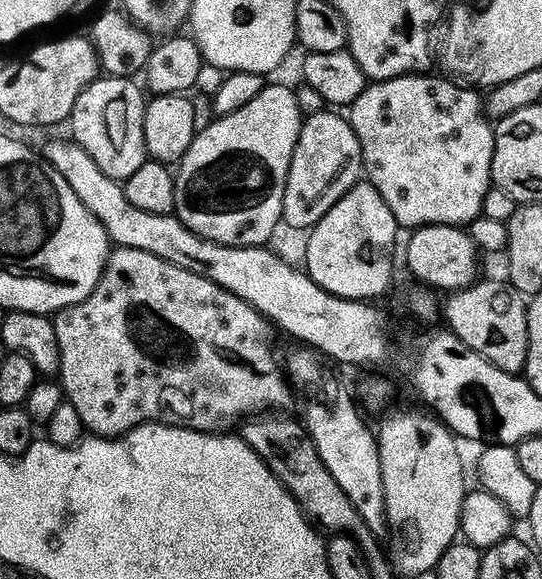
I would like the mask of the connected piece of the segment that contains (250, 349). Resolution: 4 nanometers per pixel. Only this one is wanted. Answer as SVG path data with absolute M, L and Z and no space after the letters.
M118 246L110 253L105 262L105 270L95 284L91 296L87 296L79 304L58 310L52 315L55 328L55 340L59 344L59 381L64 401L75 404L86 431L98 438L120 438L128 430L140 426L142 422L158 421L166 424L187 426L190 430L206 432L225 432L236 427L242 420L256 416L262 412L281 412L293 402L289 395L290 383L286 371L279 358L273 355L274 327L251 304L247 304L239 296L227 292L219 284L191 272L187 268L179 268L159 256L151 256L151 252L143 252L139 248Z

